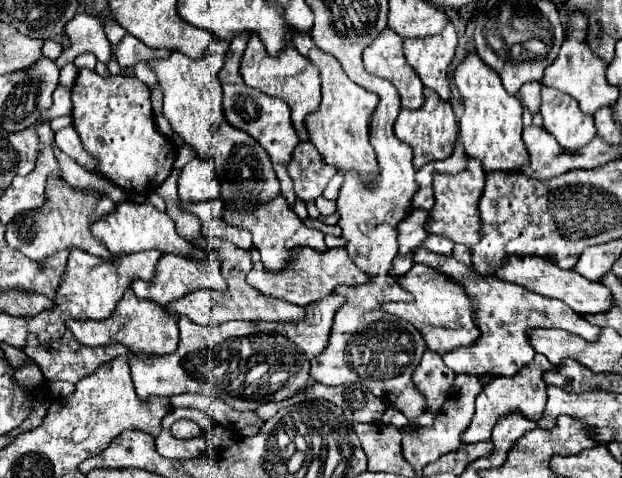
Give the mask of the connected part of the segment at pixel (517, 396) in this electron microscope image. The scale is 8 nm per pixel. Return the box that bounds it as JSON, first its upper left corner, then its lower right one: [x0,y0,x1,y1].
[463,353,557,443]

